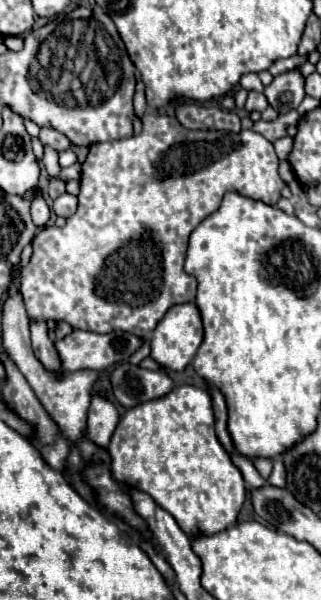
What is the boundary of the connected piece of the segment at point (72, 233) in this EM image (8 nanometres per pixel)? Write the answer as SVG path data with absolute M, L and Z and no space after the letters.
M158 112L144 114L142 122L144 122L144 130L138 136L124 138L124 140L110 140L110 142L90 146L90 154L88 154L86 162L82 164L82 180L80 180L80 194L78 194L80 204L78 204L76 214L72 214L66 220L66 226L62 226L62 228L44 226L34 236L32 258L22 270L22 296L24 296L28 316L32 320L36 320L36 318L50 320L52 318L56 322L64 320L64 322L72 324L72 328L76 328L76 330L92 330L92 332L100 332L100 334L122 330L122 332L136 334L138 338L148 338L170 306L194 302L194 298L196 298L196 278L184 272L188 236L206 216L210 216L212 212L216 212L220 208L224 192L234 190L240 196L260 200L260 202L270 204L270 206L276 206L276 202L280 200L280 190L284 188L284 182L278 176L278 156L274 152L274 146L264 136L260 136L258 132L254 132L254 130L242 130L240 134L230 134L230 132L222 132L222 130L196 130L194 132L194 130L186 130L176 118L160 116Z

